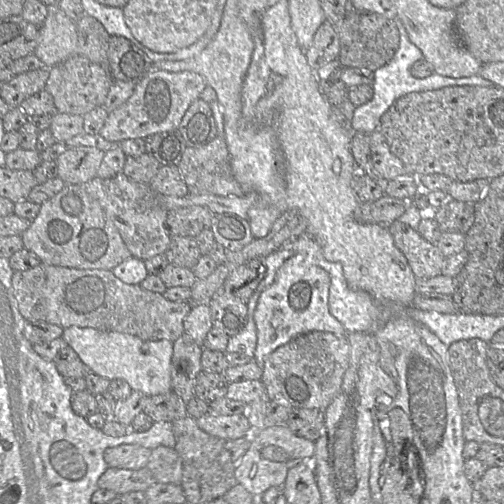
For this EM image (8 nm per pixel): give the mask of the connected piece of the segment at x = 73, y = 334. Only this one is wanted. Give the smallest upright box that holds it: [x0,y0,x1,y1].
[61,326,173,396]

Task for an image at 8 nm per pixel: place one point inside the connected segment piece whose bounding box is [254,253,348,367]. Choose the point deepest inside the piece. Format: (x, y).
(297, 302)

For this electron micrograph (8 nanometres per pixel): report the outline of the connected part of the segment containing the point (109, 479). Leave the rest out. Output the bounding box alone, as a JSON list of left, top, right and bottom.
[98,467,156,495]

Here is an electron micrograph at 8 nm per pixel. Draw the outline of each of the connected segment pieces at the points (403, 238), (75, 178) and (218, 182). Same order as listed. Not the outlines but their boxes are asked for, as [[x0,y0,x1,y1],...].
[[388,220,445,278],[56,147,104,185],[178,136,245,197]]

